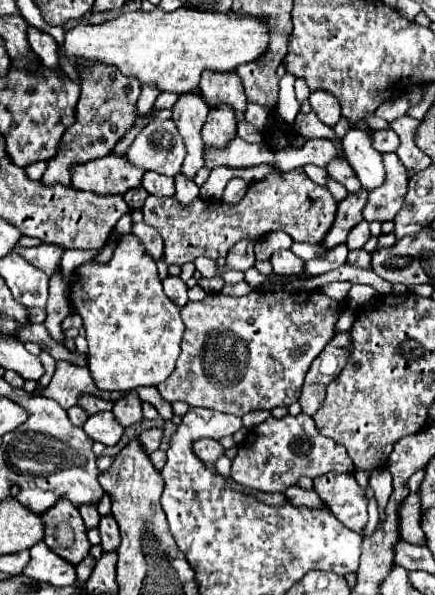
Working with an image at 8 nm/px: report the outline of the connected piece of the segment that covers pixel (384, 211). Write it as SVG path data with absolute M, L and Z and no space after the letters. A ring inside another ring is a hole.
M395 153L383 155L387 179L385 183L369 193L369 199L363 207L363 219L365 221L393 221L399 209L403 207L405 193L407 193L407 183L409 183L409 173L399 161Z

